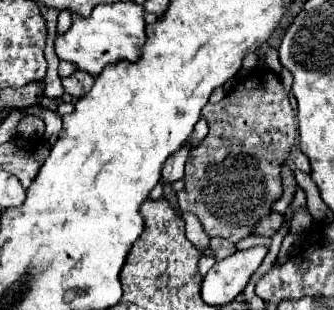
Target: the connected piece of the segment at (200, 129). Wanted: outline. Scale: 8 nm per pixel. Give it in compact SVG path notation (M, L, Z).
M201 118L201 120L195 124L195 130L193 130L191 138L189 138L185 144L189 144L189 148L195 148L195 146L199 146L199 142L201 142L205 136L207 136L207 120Z

